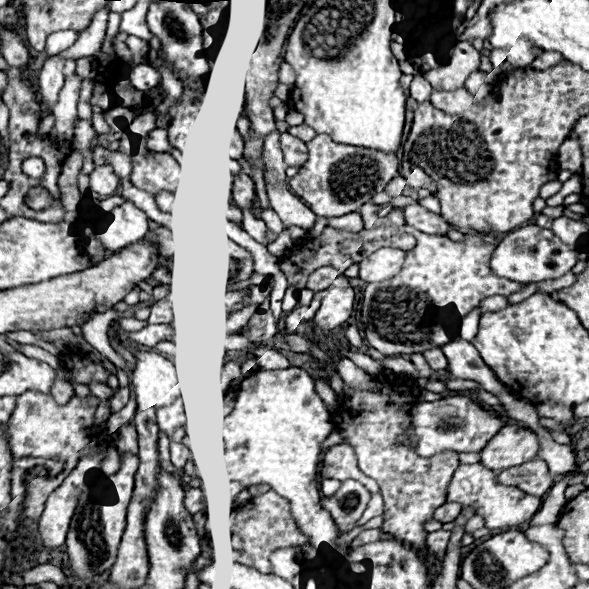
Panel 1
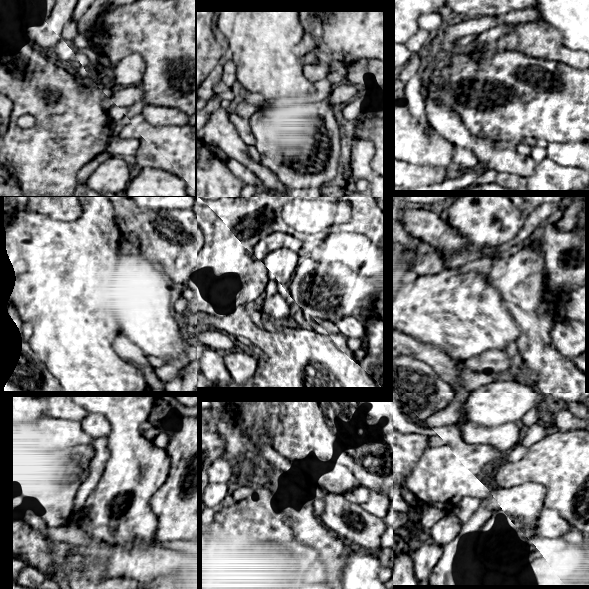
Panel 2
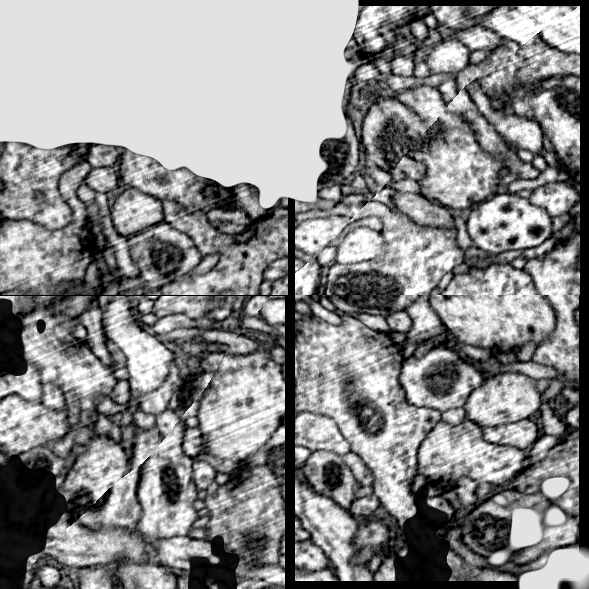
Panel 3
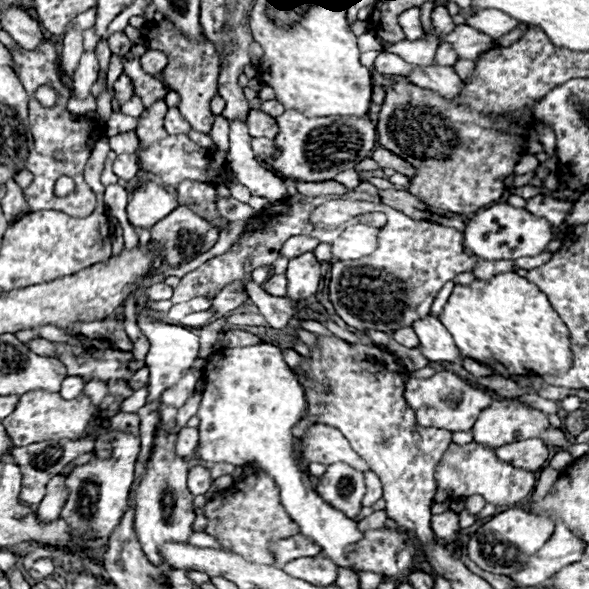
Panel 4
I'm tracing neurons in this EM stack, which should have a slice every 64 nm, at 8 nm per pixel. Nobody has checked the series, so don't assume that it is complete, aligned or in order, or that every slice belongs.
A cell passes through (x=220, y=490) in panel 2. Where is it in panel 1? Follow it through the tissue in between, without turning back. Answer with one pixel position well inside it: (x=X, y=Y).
(x=194, y=499)

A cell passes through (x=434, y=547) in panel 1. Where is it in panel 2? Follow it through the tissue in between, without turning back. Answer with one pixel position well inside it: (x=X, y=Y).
(x=443, y=532)

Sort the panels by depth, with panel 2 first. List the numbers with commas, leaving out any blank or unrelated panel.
2, 3, 4, 1

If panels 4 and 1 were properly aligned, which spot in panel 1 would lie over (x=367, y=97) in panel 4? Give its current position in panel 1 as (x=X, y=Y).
(x=396, y=124)

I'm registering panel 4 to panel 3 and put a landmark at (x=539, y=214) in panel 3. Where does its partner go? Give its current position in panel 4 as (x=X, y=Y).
(x=539, y=223)

